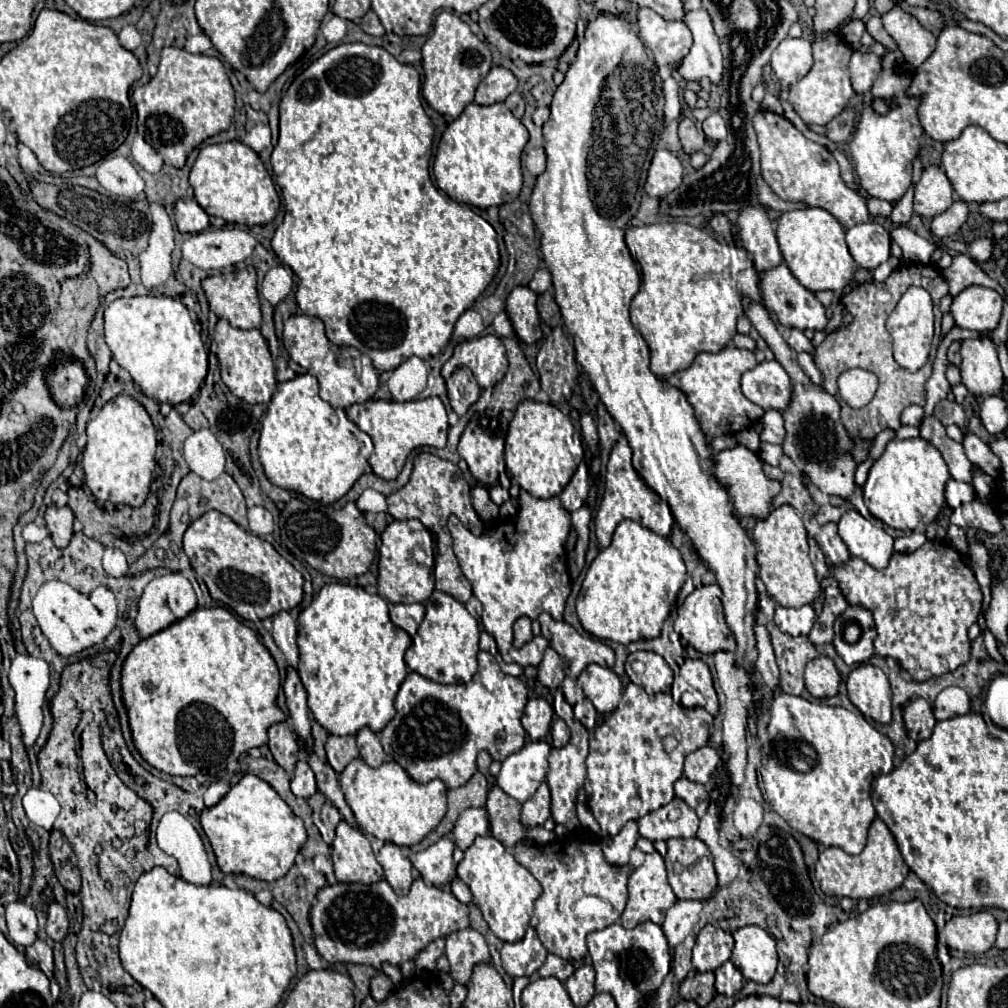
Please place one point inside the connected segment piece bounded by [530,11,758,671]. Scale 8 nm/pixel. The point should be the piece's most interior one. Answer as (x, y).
(605, 120)

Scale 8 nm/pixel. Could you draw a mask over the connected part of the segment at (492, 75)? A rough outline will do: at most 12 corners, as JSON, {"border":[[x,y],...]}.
{"border":[[494,65],[476,89],[478,105],[504,101],[518,87],[514,73]]}

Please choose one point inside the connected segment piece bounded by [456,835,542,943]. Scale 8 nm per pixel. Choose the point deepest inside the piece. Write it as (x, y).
(504, 891)

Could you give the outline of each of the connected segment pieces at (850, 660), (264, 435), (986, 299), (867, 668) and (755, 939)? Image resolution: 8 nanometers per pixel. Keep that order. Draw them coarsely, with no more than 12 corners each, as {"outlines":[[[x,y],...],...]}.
{"outlines":[[[848,605],[834,625],[846,665],[874,655],[870,609]],[[278,383],[258,443],[270,483],[342,499],[372,439],[320,399]],[[970,285],[954,297],[958,327],[986,333],[998,327],[1002,299]],[[870,663],[846,677],[850,701],[864,717],[890,723],[888,677]],[[758,925],[734,931],[732,963],[768,983],[778,965],[774,937]]]}

